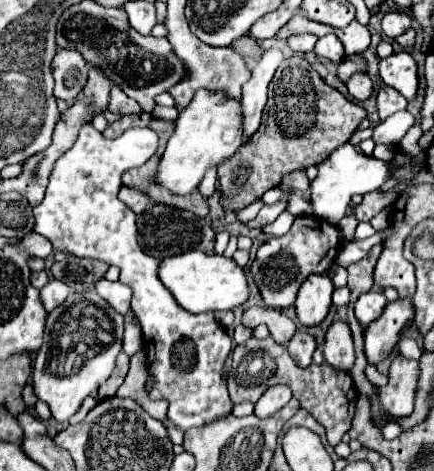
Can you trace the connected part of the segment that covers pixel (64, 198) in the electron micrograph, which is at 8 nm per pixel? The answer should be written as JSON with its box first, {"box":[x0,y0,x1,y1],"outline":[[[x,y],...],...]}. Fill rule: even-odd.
{"box":[32,122,232,431],"outline":[[[91,122],[84,124],[74,147],[56,161],[46,197],[34,207],[32,231],[44,235],[54,249],[120,267],[120,281],[134,291],[132,311],[140,319],[142,337],[148,345],[148,365],[156,379],[150,399],[168,399],[168,419],[186,431],[228,415],[232,409],[222,373],[232,337],[214,321],[214,313],[192,315],[176,305],[158,279],[158,261],[144,255],[136,241],[136,215],[118,199],[122,173],[144,165],[156,153],[156,147],[158,135],[152,129],[132,127],[122,137],[106,139]]]}

